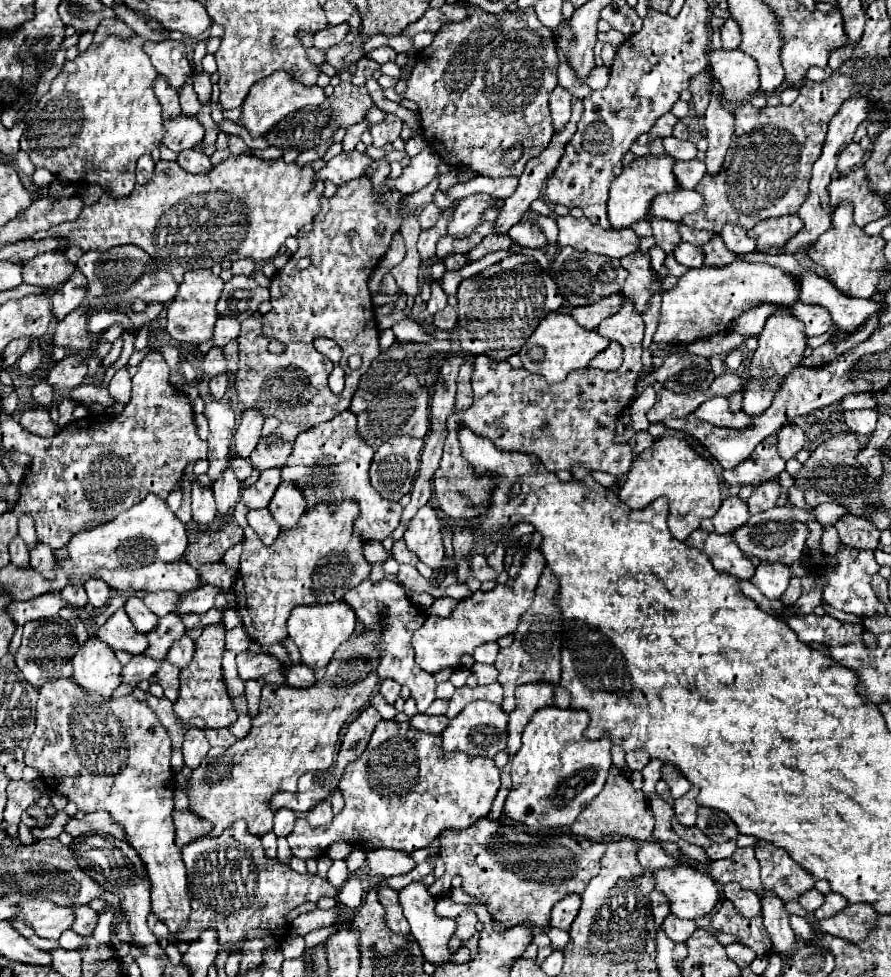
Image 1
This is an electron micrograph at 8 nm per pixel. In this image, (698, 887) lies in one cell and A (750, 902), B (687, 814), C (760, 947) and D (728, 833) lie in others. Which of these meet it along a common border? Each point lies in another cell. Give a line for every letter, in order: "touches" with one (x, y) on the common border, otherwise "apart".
A: touches (722, 892)
B: apart
C: touches (716, 906)
D: apart

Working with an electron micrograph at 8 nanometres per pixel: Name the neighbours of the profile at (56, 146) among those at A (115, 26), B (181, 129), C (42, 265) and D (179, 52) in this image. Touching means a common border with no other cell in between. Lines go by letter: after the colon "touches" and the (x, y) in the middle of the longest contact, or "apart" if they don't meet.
A: touches (114, 36)
B: touches (165, 129)
C: apart
D: touches (150, 59)

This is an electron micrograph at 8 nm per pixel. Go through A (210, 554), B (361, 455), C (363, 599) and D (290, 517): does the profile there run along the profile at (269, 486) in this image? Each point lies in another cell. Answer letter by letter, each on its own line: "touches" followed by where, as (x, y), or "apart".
A: touches (237, 524)
B: touches (280, 474)
C: apart
D: touches (273, 493)

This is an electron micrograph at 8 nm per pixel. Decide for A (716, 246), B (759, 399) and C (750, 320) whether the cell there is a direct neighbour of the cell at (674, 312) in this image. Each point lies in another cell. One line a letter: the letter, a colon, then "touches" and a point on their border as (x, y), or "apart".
A: touches (720, 266)
B: touches (783, 304)
C: touches (751, 308)

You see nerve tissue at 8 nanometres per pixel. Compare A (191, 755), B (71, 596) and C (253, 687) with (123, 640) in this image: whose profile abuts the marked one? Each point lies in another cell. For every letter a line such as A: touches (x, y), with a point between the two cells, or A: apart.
A: apart
B: apart
C: apart

